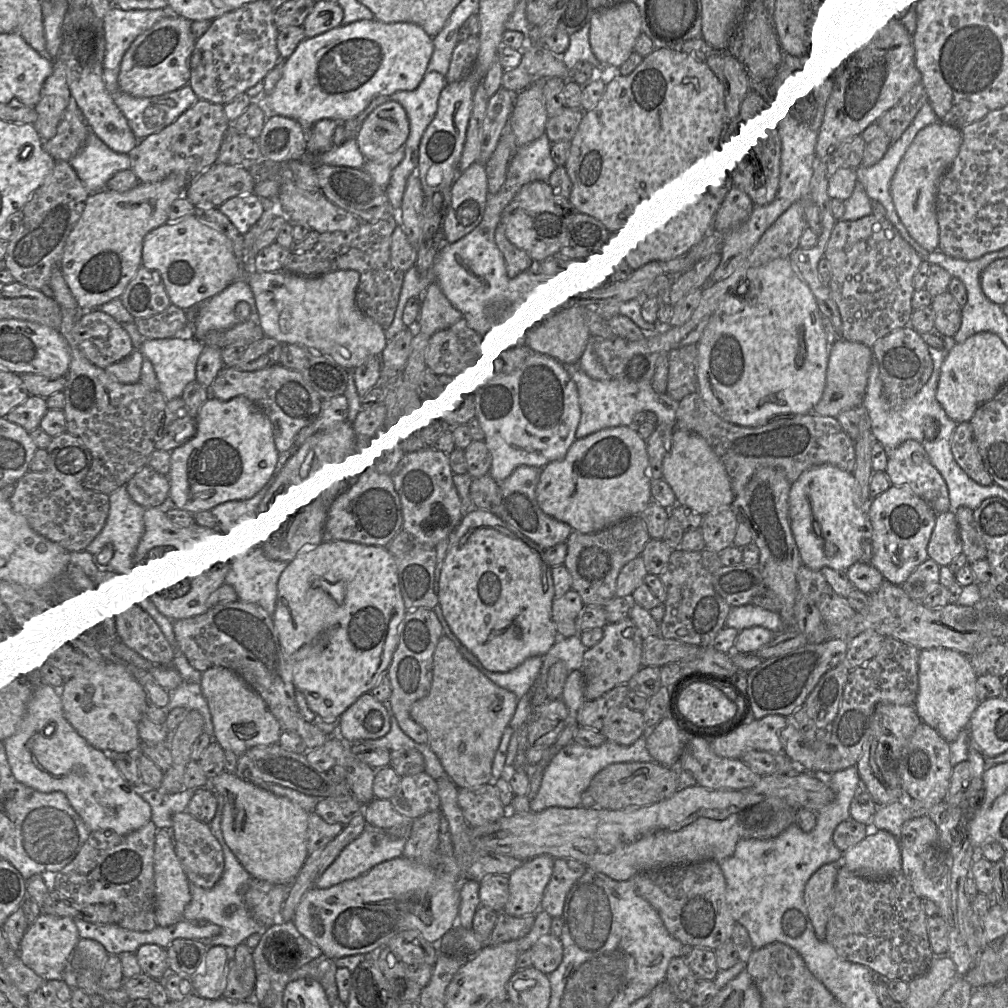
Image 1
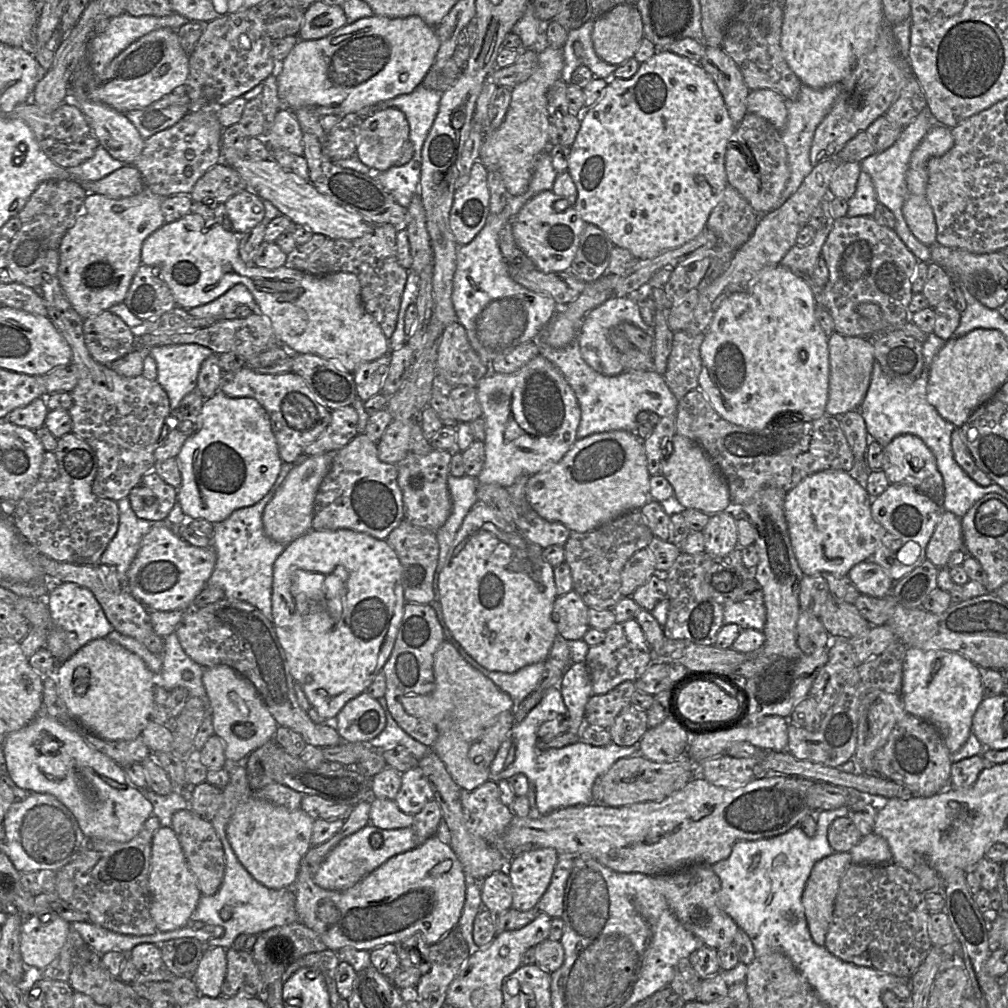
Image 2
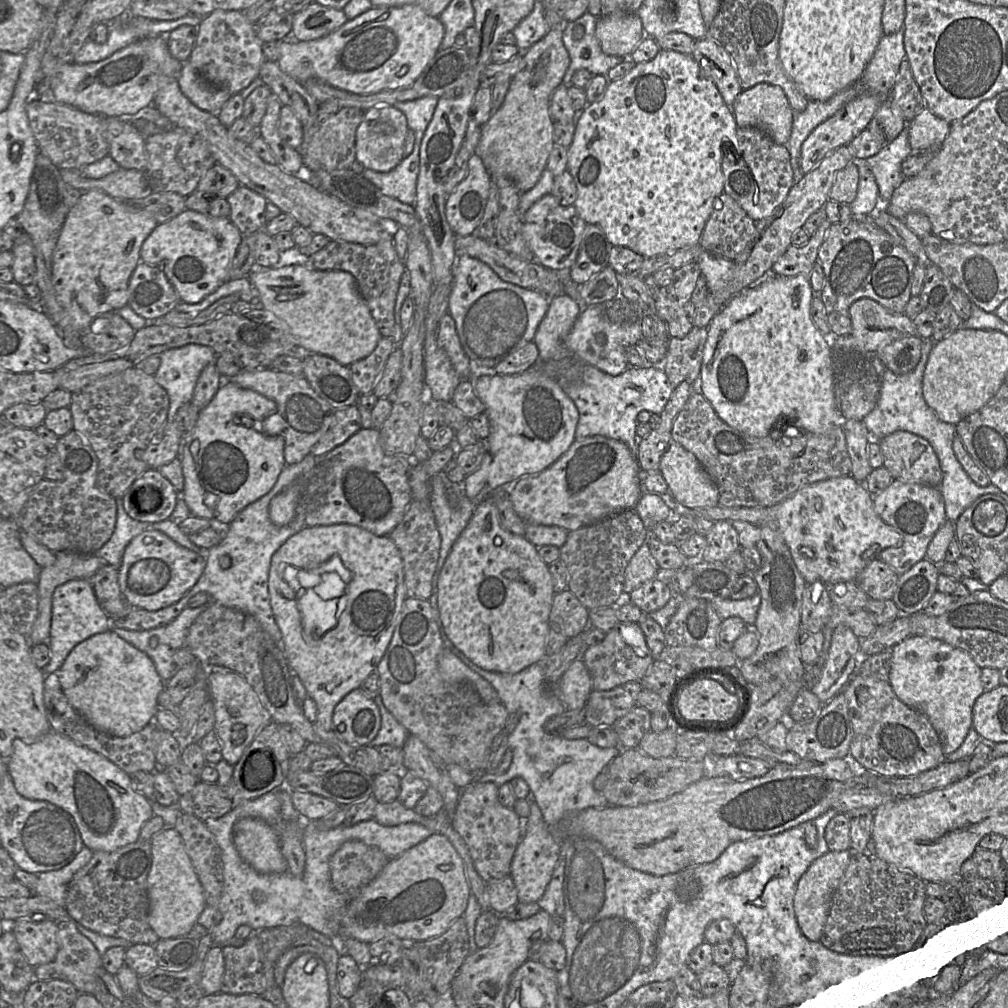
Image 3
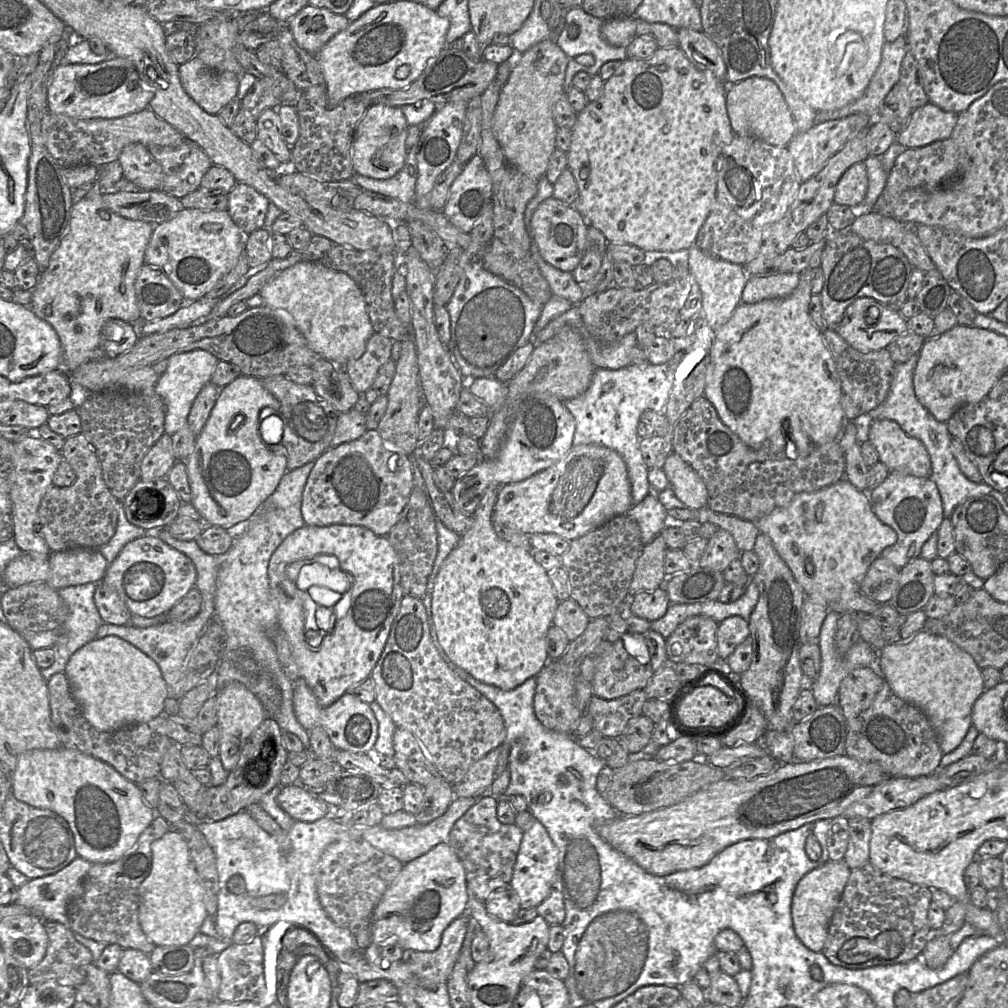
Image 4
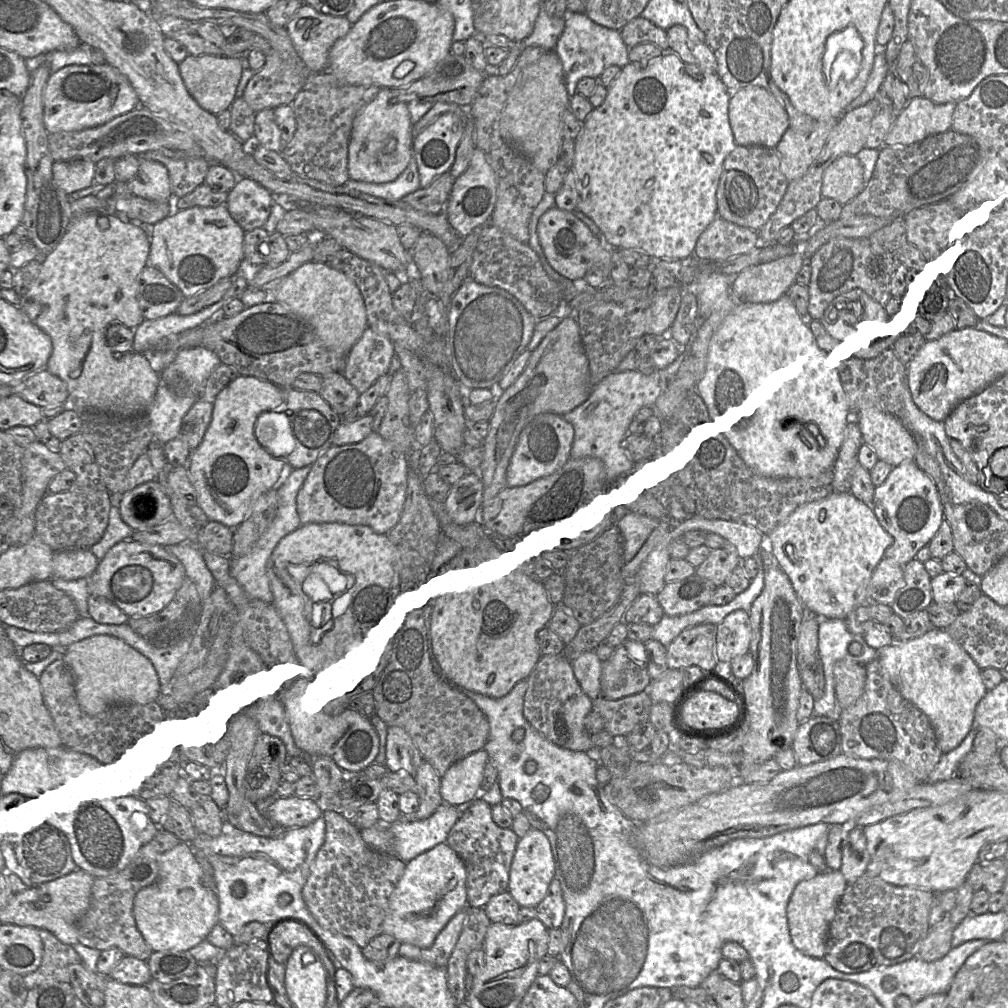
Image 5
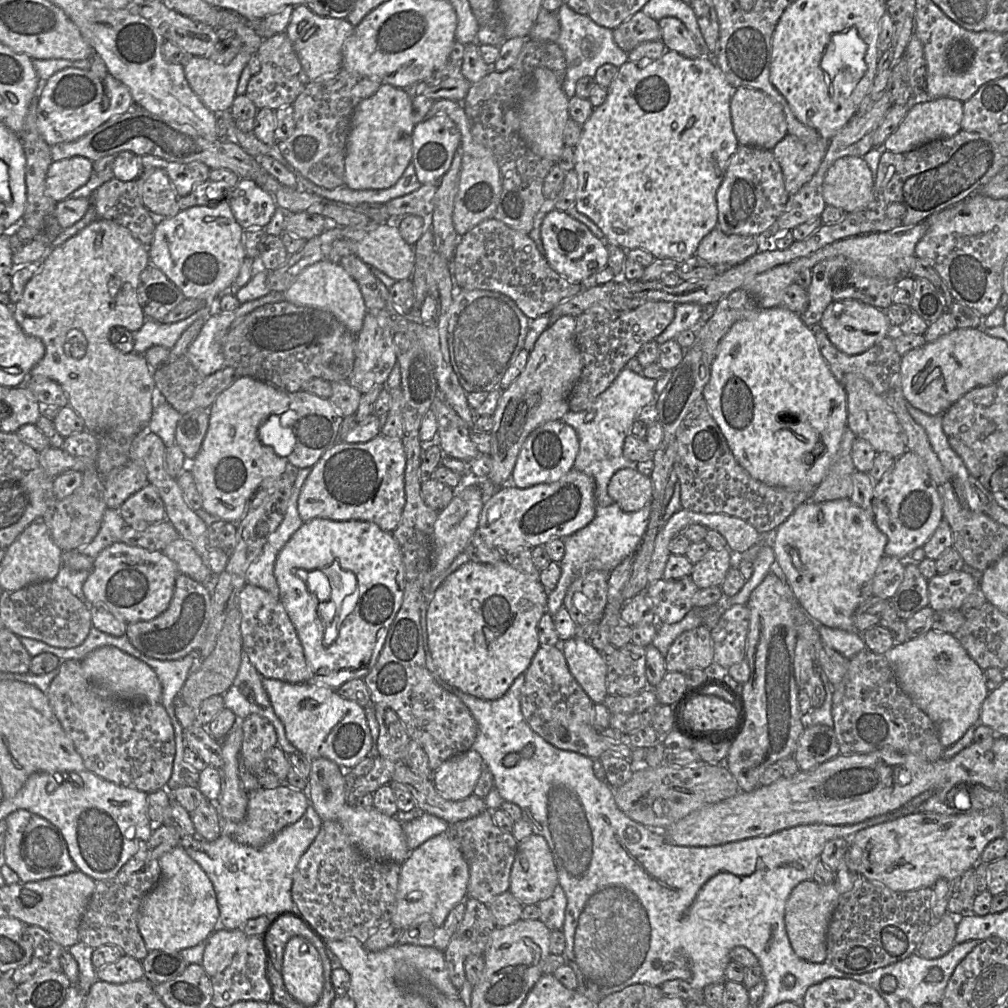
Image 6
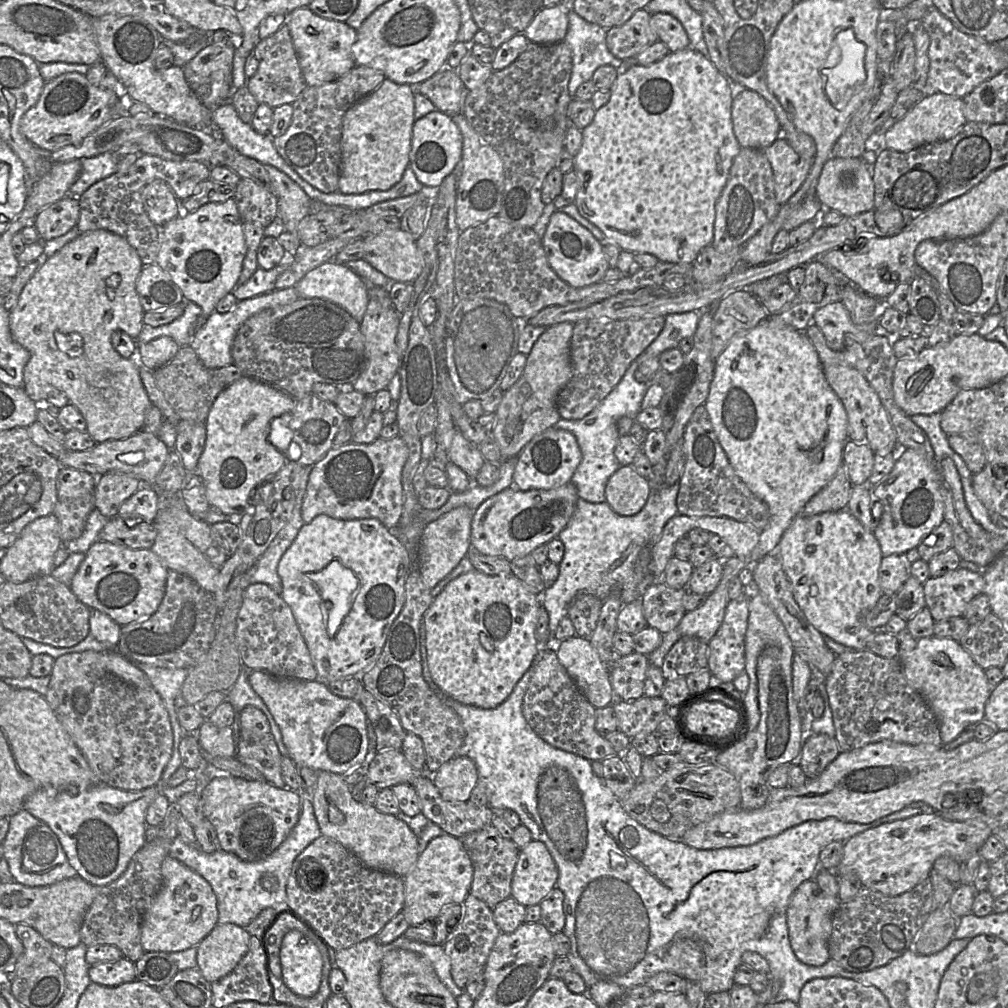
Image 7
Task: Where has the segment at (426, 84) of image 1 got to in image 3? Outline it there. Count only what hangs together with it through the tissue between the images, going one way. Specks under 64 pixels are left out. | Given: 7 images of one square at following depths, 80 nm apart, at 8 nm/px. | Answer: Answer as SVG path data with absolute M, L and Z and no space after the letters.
M424 96L414 100L398 102L393 105L405 115L408 128L415 133L418 152L420 152L422 138L432 119L438 99L434 96Z

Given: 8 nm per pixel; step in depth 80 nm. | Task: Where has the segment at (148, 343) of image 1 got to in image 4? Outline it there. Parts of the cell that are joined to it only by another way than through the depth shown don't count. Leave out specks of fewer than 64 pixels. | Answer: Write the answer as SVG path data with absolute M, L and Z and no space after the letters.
M202 349L176 353L167 360L167 369L159 375L154 389L165 405L164 432L172 436L187 424L192 404L203 386L211 380L219 360L211 352Z

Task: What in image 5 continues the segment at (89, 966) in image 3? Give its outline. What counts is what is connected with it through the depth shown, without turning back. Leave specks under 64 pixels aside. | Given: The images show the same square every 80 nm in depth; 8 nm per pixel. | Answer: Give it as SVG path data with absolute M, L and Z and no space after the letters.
M39 927L43 945L41 962L34 969L23 974L27 989L35 988L47 981L69 982L68 967L82 963L80 955L72 945L64 944L47 928Z

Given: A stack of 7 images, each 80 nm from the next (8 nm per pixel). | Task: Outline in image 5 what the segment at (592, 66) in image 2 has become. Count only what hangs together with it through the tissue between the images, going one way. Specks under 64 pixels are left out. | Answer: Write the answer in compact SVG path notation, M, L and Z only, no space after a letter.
M567 9L563 18L565 27L554 50L562 61L565 86L568 95L572 97L577 93L576 86L580 79L591 77L598 80L605 67L626 65L629 62L629 48L623 42L618 30L597 24L584 12L572 12Z

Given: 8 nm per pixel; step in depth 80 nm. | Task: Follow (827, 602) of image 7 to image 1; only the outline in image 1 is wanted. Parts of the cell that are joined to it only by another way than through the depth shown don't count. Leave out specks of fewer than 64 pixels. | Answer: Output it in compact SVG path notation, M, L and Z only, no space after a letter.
M824 464L804 471L789 491L789 524L803 565L820 571L823 567L846 571L865 556L865 543L871 542L872 524L868 505L859 497L859 486L852 472Z

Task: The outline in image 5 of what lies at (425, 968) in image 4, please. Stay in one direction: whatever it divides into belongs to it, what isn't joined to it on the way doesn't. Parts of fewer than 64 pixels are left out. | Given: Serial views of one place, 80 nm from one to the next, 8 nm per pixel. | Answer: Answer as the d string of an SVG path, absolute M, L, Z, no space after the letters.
M467 907L459 910L439 932L430 948L424 949L412 944L401 943L398 954L410 960L446 968L449 957L461 934L466 915Z

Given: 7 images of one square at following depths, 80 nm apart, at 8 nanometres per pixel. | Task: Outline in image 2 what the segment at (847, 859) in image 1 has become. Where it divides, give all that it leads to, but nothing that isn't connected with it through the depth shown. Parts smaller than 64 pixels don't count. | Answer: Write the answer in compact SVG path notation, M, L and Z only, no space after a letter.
M874 832L863 837L849 853L854 864L880 865L892 862L888 842Z

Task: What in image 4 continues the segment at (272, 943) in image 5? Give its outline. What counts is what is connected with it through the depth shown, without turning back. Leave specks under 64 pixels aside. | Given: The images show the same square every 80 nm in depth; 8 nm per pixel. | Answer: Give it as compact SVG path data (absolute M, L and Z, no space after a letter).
M294 925L285 928L281 944L282 949L291 954L316 956L324 967L329 960L329 952L309 930L303 927Z

